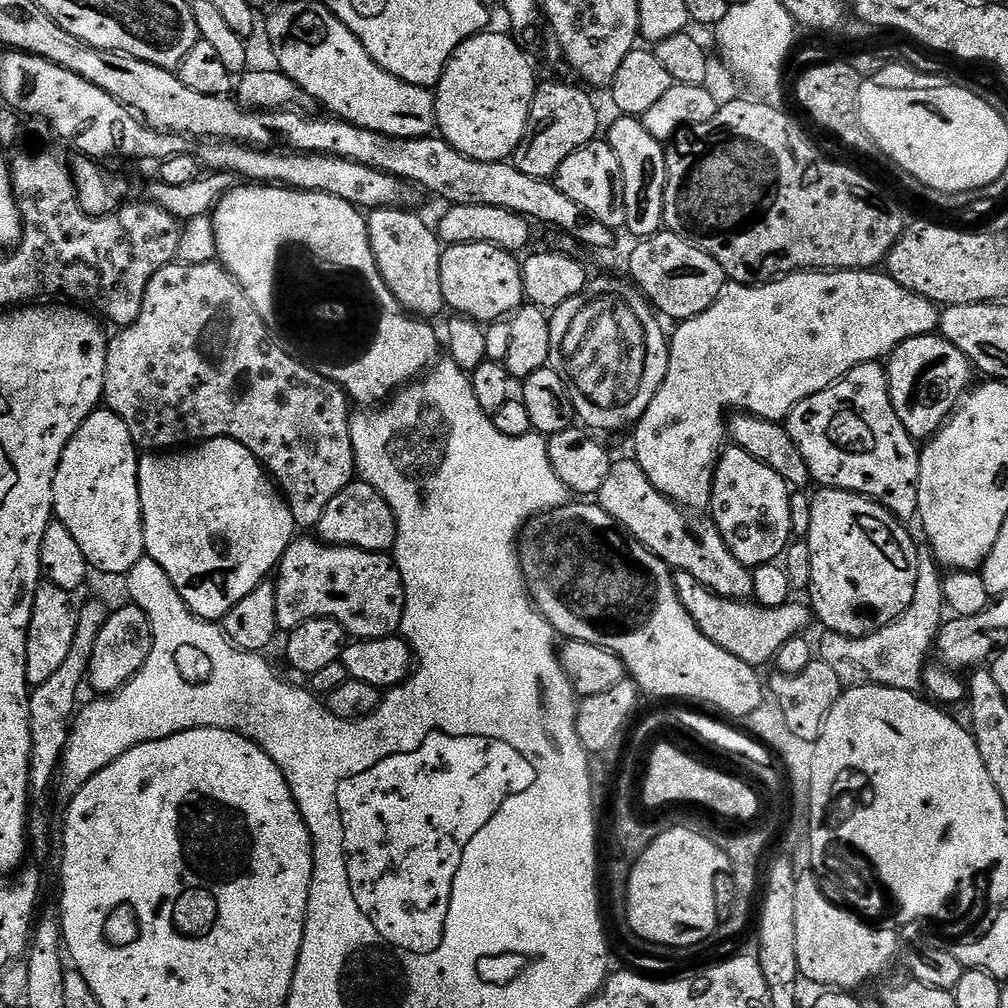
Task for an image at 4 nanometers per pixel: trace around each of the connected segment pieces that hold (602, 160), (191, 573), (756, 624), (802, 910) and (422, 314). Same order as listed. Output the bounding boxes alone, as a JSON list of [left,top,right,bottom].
[[554,139,626,230],[138,438,298,621],[672,572,814,666],[794,871,900,992],[367,208,446,318]]

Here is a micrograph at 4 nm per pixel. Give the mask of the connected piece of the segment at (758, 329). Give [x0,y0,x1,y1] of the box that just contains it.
[634,270,941,510]

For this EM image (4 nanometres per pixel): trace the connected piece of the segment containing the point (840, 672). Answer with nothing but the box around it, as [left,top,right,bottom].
[816,540,944,693]

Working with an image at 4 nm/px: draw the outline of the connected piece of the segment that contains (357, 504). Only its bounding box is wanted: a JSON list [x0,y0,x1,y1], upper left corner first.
[314,482,396,553]

